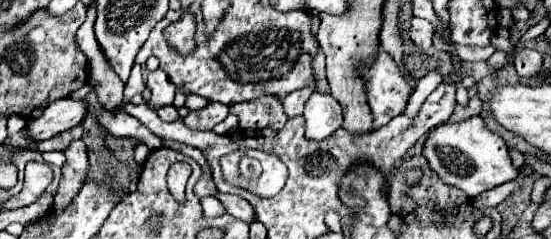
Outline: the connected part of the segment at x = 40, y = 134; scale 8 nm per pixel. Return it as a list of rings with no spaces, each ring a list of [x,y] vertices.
[[[60,98],[58,102],[52,102],[50,106],[46,106],[40,118],[28,120],[26,128],[28,128],[30,138],[40,142],[40,140],[48,140],[56,136],[58,132],[64,132],[72,126],[82,124],[84,114],[86,114],[86,102]]]

